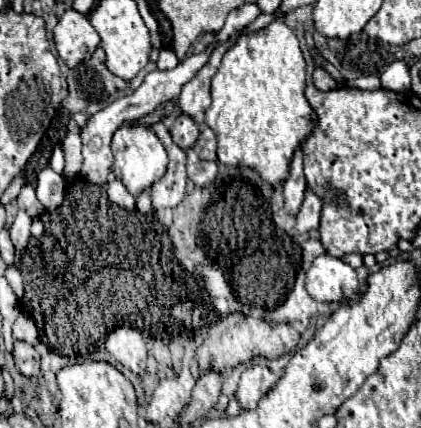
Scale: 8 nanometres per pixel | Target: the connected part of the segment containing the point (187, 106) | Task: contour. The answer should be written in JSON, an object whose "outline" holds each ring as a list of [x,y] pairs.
{"outline":[[[239,34],[229,38],[227,44],[219,46],[217,50],[213,50],[209,62],[197,72],[197,76],[193,80],[189,80],[183,90],[181,90],[181,96],[177,100],[179,108],[183,110],[183,114],[187,114],[189,118],[193,118],[197,124],[203,124],[203,114],[205,110],[209,108],[211,104],[211,96],[209,96],[209,84],[211,84],[211,76],[217,72],[221,60],[223,60],[223,54],[237,42]]]}

